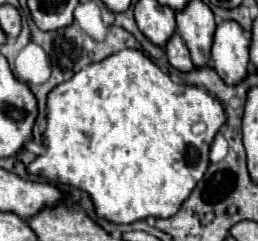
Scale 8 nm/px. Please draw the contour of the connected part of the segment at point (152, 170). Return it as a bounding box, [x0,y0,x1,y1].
[26,49,226,225]

